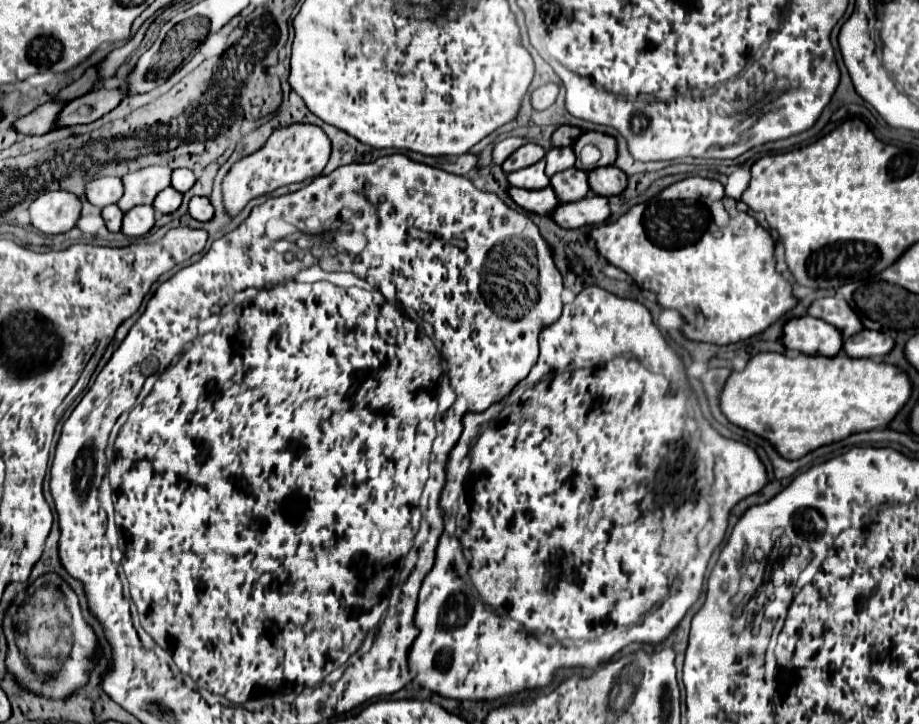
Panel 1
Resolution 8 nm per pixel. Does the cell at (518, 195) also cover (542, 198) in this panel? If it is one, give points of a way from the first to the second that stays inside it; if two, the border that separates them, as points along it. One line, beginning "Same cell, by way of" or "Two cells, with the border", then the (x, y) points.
Same cell, by way of (535, 200)

